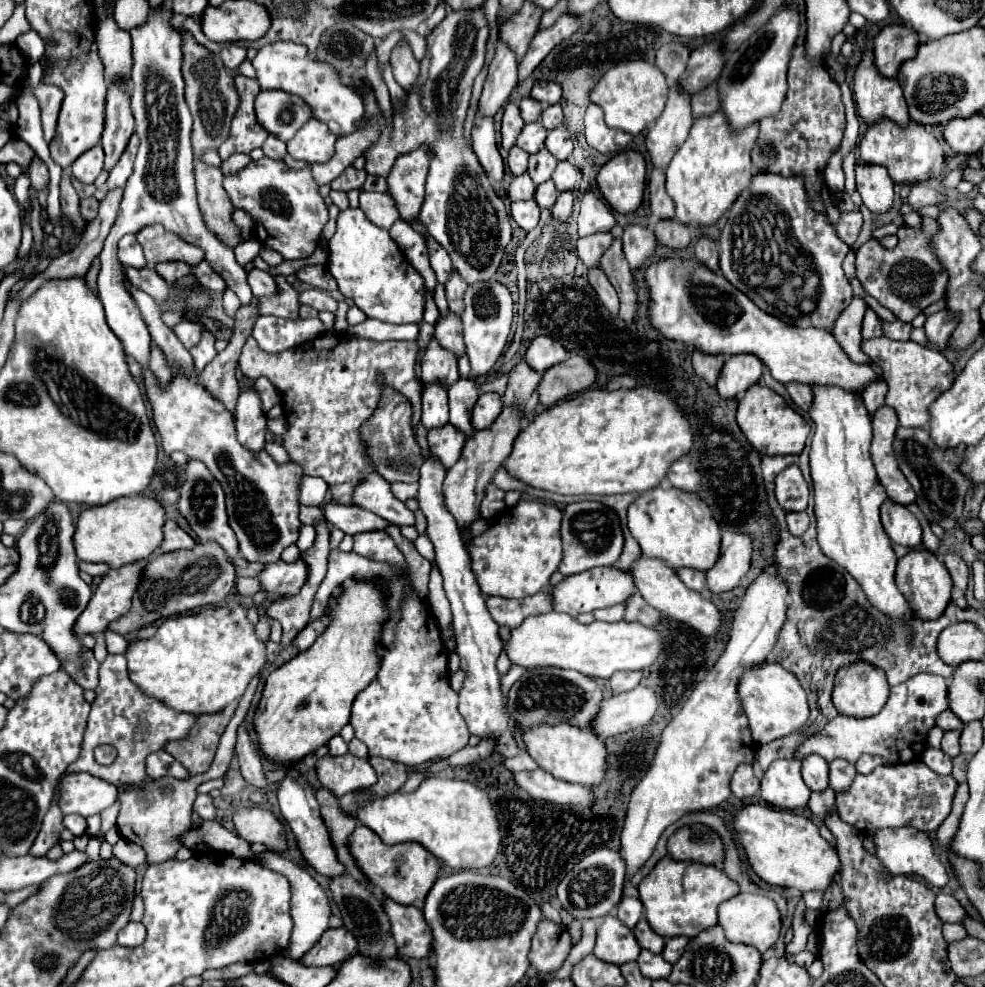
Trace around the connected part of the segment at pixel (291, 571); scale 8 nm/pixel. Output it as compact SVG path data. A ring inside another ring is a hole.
M298 557L294 563L278 561L278 563L266 565L266 569L260 573L260 581L268 593L296 595L302 589L306 575L308 575L306 561Z

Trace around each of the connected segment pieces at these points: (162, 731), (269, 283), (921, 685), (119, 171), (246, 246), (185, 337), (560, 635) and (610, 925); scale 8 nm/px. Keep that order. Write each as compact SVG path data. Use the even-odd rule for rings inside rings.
M108 655L100 665L100 683L96 687L96 699L88 717L80 759L74 761L68 771L84 771L108 783L114 783L116 787L138 787L138 783L144 783L148 779L146 755L164 749L164 743L184 739L196 721L198 715L174 711L164 703L158 703L158 699L150 699L150 695L132 683L126 667L126 657ZM98 745L112 745L118 751L118 757L112 765L102 767L96 763L92 753Z
M252 269L248 273L248 285L250 285L254 297L270 297L270 295L278 293L276 279L270 273L260 271L260 269Z
M918 673L906 683L892 687L890 699L878 715L866 719L838 715L822 729L822 733L816 733L802 741L802 745L794 753L794 759L802 761L806 759L806 755L822 755L828 763L832 763L834 759L846 759L848 763L856 763L862 755L868 753L882 757L884 765L914 763L922 759L928 747L928 733L932 727L936 727L936 717L948 709L946 689L946 679L938 675Z
M134 133L128 141L128 147L124 151L124 155L120 157L120 161L116 163L116 167L110 171L108 175L108 189L116 189L116 187L124 187L128 177L130 177L130 171L132 171L132 165L134 165L134 155L138 151L138 135Z
M248 239L244 243L240 243L236 249L234 249L234 255L236 255L236 261L244 267L246 263L250 263L254 257L258 257L258 251L260 251L260 243L256 239Z
M180 321L180 323L174 327L174 333L176 333L176 337L184 343L184 347L190 349L190 347L194 347L194 345L202 339L204 325L202 325L202 323L194 323L194 321Z
M550 611L528 617L520 627L512 629L506 653L510 661L520 667L560 667L580 671L592 679L610 679L612 693L616 695L626 693L640 683L640 671L654 665L654 659L658 659L662 647L664 637L656 629L642 623L594 621L590 625L582 625L566 613Z
M608 915L598 925L594 955L606 963L622 965L628 961L636 961L640 955L640 945L634 939L634 933L618 921L618 917Z

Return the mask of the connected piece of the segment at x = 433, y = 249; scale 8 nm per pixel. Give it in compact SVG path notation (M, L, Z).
M426 239L426 245L428 245L428 253L430 255L430 265L436 273L436 279L438 283L446 285L446 279L450 279L450 271L452 271L452 263L450 263L450 257L446 255L446 251L434 241L434 239Z

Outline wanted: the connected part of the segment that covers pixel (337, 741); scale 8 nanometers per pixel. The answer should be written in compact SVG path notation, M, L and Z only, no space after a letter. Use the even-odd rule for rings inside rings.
M336 735L328 741L328 749L330 749L330 755L344 755L348 751L348 745L340 735Z

